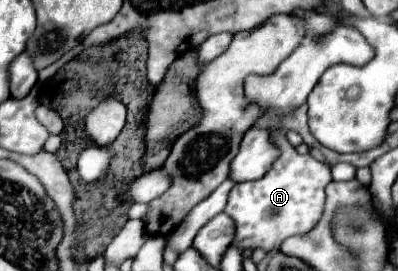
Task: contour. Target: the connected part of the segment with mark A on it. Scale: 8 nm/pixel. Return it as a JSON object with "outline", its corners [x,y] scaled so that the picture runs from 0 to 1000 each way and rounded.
{"outline":[[[691,465],[676,472],[681,524],[701,546],[701,576],[656,657],[651,679],[590,679],[575,708],[565,782],[590,812],[590,878],[580,908],[606,923],[696,923],[711,886],[771,863],[812,797],[817,686],[832,672],[832,627],[786,576],[761,576],[731,539],[716,487]]]}

